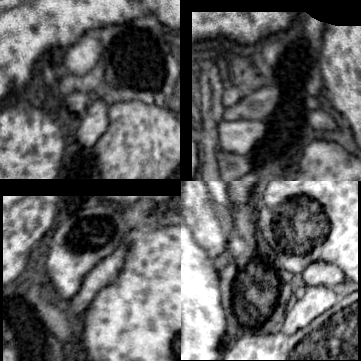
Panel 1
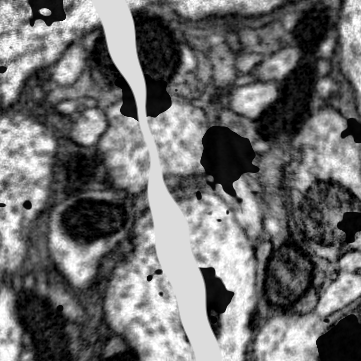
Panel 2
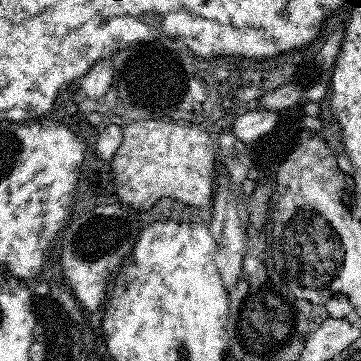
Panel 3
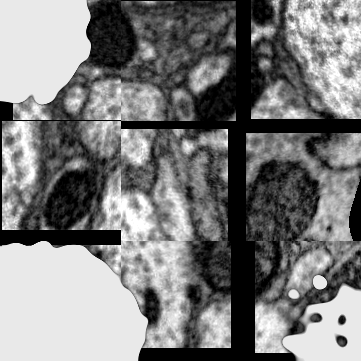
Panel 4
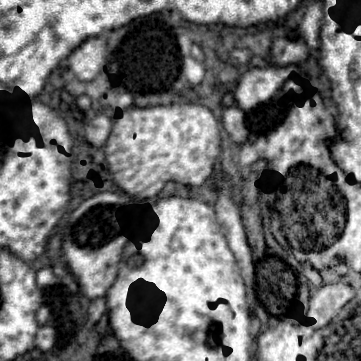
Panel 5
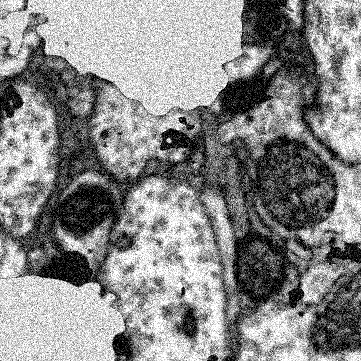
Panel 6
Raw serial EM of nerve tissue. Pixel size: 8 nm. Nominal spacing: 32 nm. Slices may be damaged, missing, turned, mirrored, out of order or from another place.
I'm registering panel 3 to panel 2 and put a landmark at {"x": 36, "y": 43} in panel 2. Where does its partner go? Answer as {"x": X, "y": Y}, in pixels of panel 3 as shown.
{"x": 65, "y": 58}

